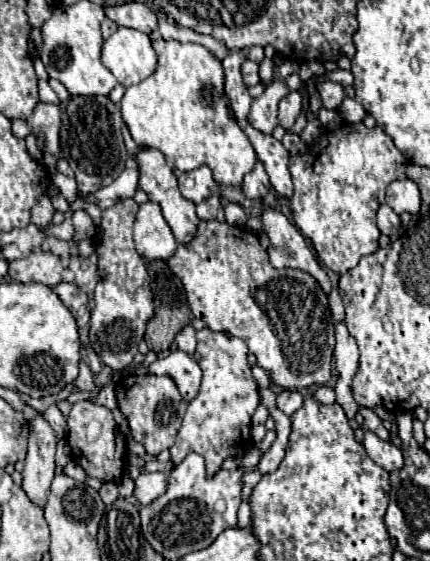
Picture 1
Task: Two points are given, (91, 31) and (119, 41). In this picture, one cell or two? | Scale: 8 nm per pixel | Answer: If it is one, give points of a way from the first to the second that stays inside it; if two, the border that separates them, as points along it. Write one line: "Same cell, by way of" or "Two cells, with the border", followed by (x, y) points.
Two cells, with the border (104, 40), (101, 61), (117, 78), (118, 84)

